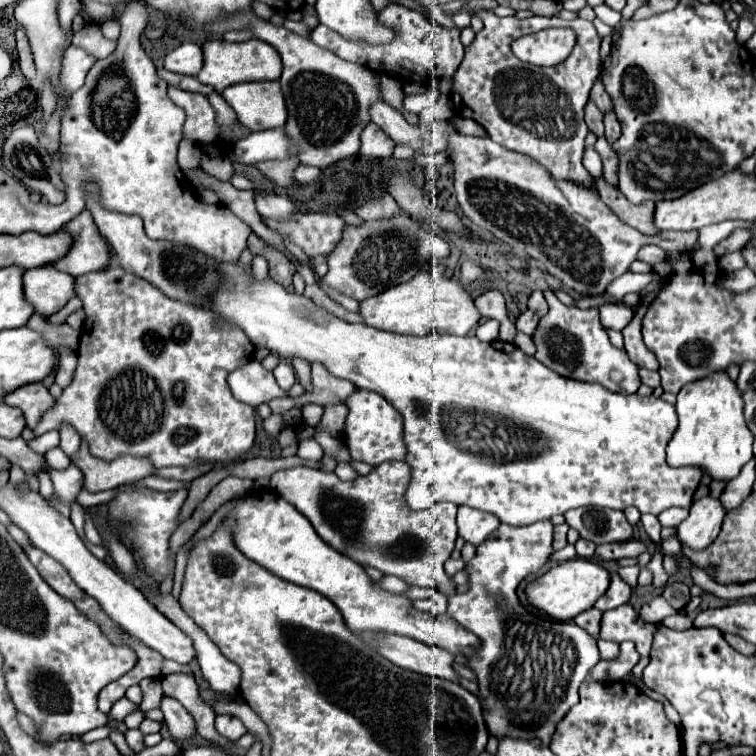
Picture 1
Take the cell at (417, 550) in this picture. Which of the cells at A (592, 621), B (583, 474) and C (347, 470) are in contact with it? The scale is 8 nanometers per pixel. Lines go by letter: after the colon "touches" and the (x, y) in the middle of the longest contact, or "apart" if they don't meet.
A: apart
B: touches (421, 509)
C: touches (342, 479)

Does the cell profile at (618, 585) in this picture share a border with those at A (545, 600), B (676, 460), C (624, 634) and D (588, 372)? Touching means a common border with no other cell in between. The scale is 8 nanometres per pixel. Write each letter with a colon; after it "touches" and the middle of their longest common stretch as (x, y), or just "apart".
A: touches (604, 592)
B: apart
C: touches (616, 607)
D: apart

